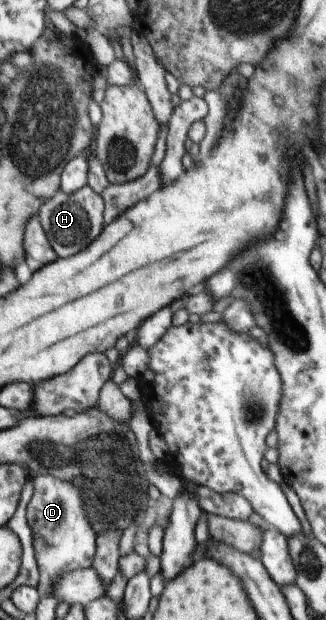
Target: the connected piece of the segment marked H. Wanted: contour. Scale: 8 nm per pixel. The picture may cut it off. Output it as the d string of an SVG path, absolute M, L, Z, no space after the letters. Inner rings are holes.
M86 185L70 194L62 190L56 191L50 200L39 206L37 215L54 252L58 256L72 256L72 254L80 252L82 248L86 248L92 240L98 238L98 234L104 228L104 211L104 199L97 192L94 192L90 185ZM88 228L90 228L92 240L88 240Z

